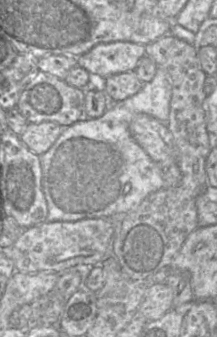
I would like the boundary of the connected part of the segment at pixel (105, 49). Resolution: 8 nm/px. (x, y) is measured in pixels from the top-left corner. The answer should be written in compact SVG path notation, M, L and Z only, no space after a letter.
M133 42L98 44L82 56L77 65L91 75L110 77L134 71L139 61L146 56L146 46Z

